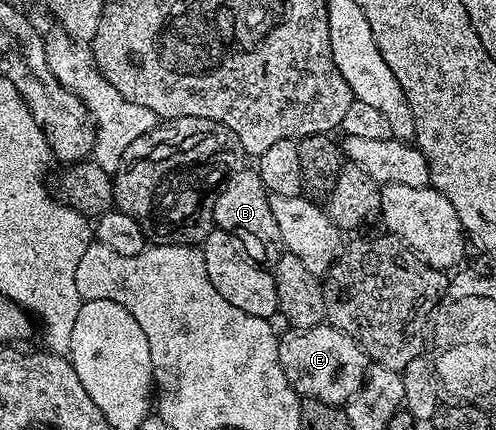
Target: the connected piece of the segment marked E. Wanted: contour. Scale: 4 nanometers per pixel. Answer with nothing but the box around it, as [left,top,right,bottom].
[278,325,368,405]

